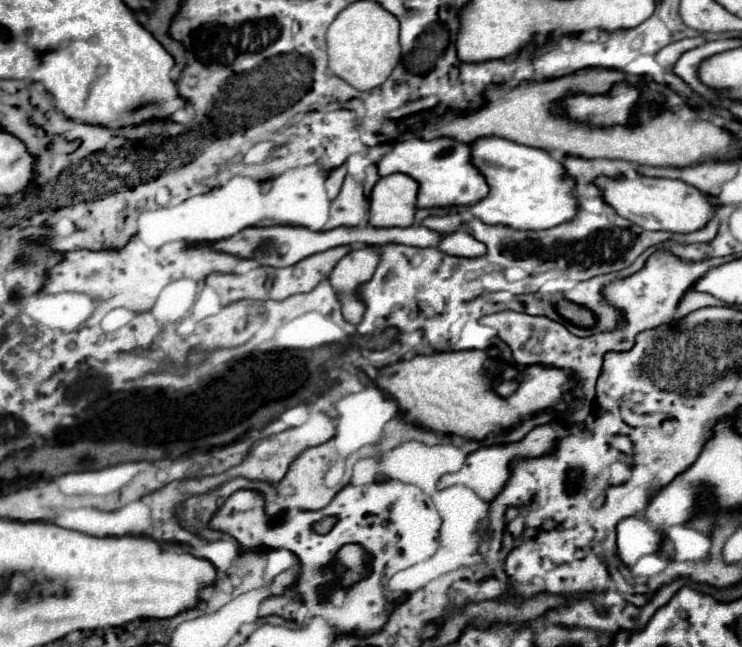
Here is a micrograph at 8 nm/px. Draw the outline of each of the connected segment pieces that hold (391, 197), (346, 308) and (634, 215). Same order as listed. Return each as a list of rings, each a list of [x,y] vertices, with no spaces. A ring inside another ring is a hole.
[[[407,174],[383,176],[371,192],[369,224],[377,228],[411,226],[417,210],[419,184]]]
[[[363,248],[357,252],[349,252],[331,272],[329,282],[339,298],[343,318],[351,324],[359,324],[365,312],[365,302],[361,296],[357,296],[357,288],[365,284],[375,268],[377,268],[379,256],[375,248]]]
[[[597,178],[595,184],[603,190],[603,198],[611,204],[619,216],[635,222],[645,230],[665,230],[677,234],[689,234],[703,230],[711,216],[715,214],[715,204],[703,194],[699,188],[685,184],[683,180],[667,180],[667,178]]]

